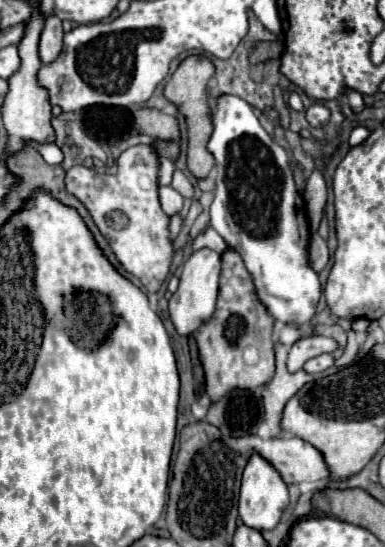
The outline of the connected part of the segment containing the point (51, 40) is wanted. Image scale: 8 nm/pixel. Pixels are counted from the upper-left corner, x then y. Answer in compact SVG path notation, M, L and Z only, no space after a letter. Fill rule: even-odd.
M55 16L45 18L45 26L39 38L39 58L41 64L51 64L59 52L61 52L61 44L63 44L63 30L61 30L61 20Z

